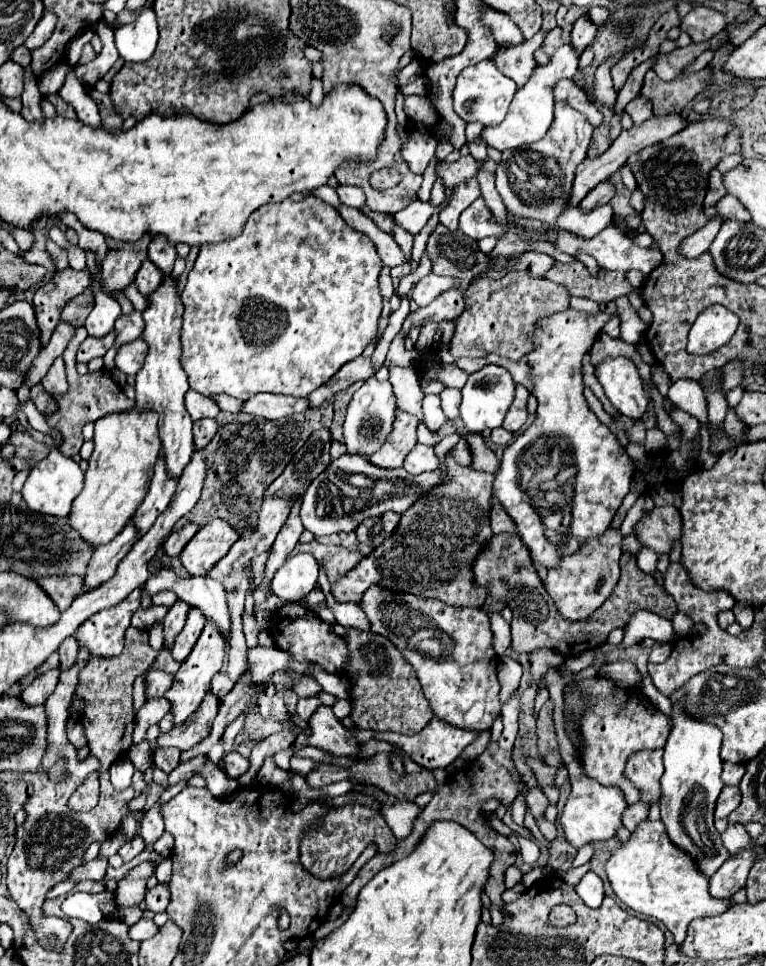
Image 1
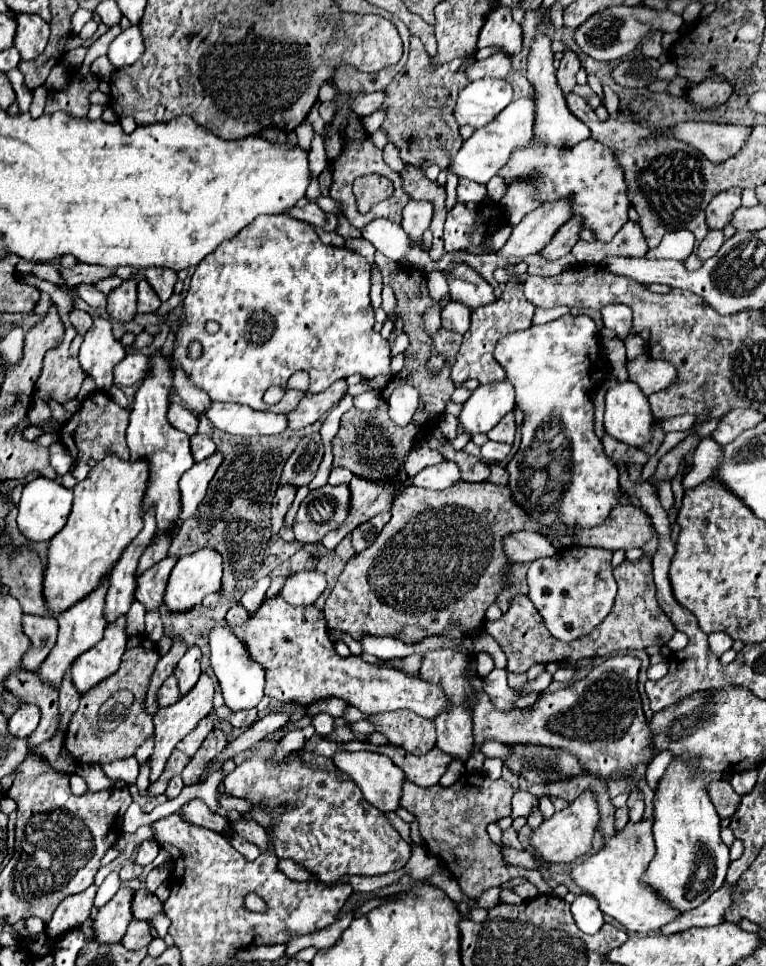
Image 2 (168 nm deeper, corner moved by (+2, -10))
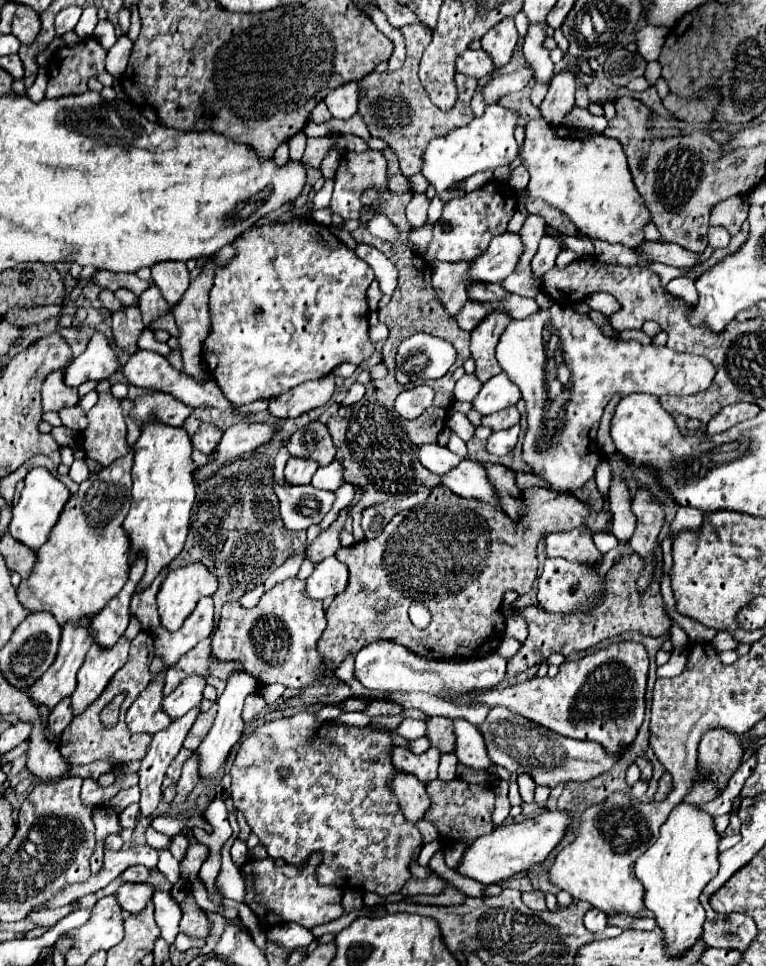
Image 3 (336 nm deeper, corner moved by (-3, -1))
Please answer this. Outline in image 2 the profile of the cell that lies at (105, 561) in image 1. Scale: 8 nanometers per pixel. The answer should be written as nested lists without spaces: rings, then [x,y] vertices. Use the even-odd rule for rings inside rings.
[[[108,578],[88,596],[84,598],[82,602],[74,604],[70,610],[66,610],[64,614],[58,616],[58,626],[60,626],[60,632],[58,632],[58,642],[56,646],[52,648],[50,656],[40,664],[38,668],[38,676],[44,684],[48,684],[50,688],[60,688],[62,684],[62,678],[68,674],[68,668],[72,666],[74,658],[78,658],[80,654],[84,654],[86,650],[90,650],[92,646],[96,646],[96,642],[102,638],[104,634],[104,628],[106,628],[106,622],[102,618],[102,610],[104,610],[104,596],[106,596],[106,584],[108,584]]]

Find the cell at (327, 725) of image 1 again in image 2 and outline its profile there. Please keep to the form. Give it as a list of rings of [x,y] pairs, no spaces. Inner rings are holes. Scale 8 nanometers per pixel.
[[[340,750],[334,754],[334,764],[338,770],[344,770],[362,790],[364,798],[376,806],[382,812],[396,812],[400,808],[400,796],[402,796],[402,784],[406,780],[404,772],[394,766],[394,762],[382,754],[372,754],[372,752],[344,752]]]

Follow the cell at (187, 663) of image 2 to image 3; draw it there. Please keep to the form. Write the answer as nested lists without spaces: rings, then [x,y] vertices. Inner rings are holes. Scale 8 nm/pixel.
[[[189,675],[171,695],[167,695],[163,699],[163,711],[171,717],[183,717],[191,707],[195,707],[203,697],[203,689],[205,689],[205,679],[201,675]]]

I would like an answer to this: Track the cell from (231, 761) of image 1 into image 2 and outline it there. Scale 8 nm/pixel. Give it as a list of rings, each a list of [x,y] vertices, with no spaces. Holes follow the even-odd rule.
[[[276,740],[264,742],[262,748],[254,750],[222,784],[230,796],[244,798],[252,806],[264,804],[264,810],[272,814],[268,832],[272,834],[272,848],[278,858],[292,858],[316,874],[326,886],[334,886],[348,874],[380,876],[406,866],[410,846],[388,822],[384,812],[362,798],[362,792],[348,774],[308,768],[302,764],[298,752],[286,754],[276,766],[270,764],[272,758],[276,758]],[[282,804],[286,810],[274,814]]]

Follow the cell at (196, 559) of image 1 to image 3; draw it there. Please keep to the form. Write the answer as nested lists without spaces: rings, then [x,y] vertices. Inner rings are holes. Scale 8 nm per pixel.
[[[199,561],[171,569],[157,593],[161,625],[169,631],[177,631],[193,613],[197,601],[205,595],[213,595],[217,585],[217,575]]]

